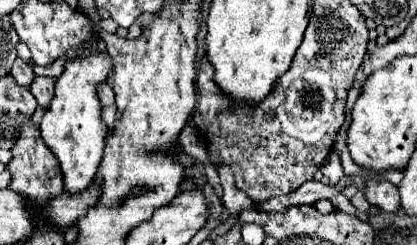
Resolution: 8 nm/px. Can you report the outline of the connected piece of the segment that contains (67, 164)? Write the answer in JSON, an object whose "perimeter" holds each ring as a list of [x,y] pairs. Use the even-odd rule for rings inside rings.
{"perimeter":[[[93,53],[83,61],[67,61],[63,75],[55,83],[55,97],[43,115],[39,127],[41,137],[59,161],[67,193],[85,191],[101,163],[107,127],[101,121],[101,103],[95,89],[101,81],[107,79],[111,67],[113,65],[109,63],[109,55],[105,53]]]}

